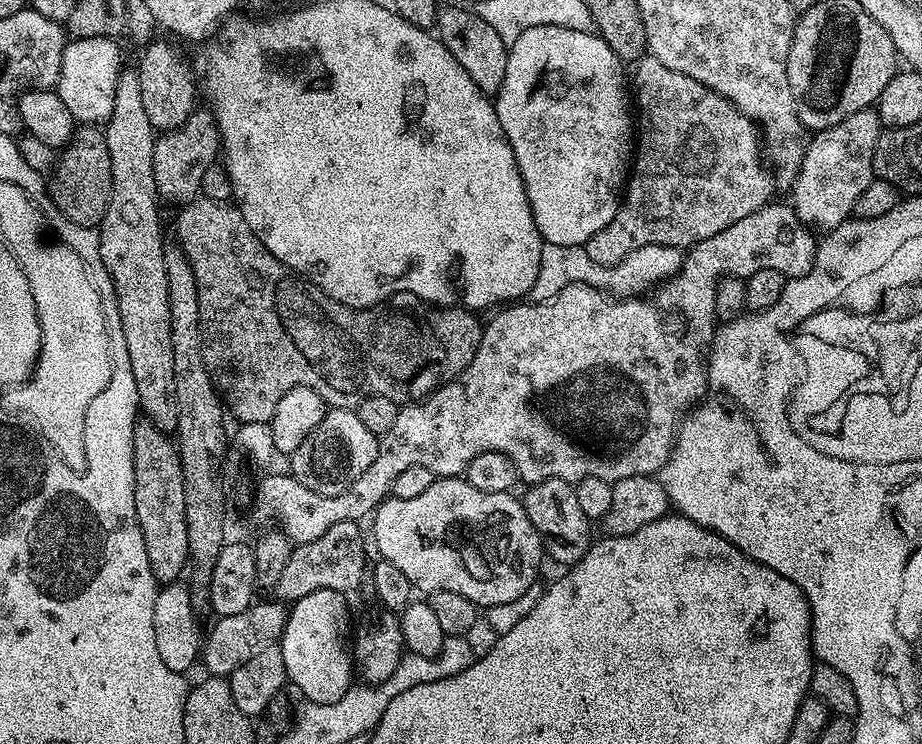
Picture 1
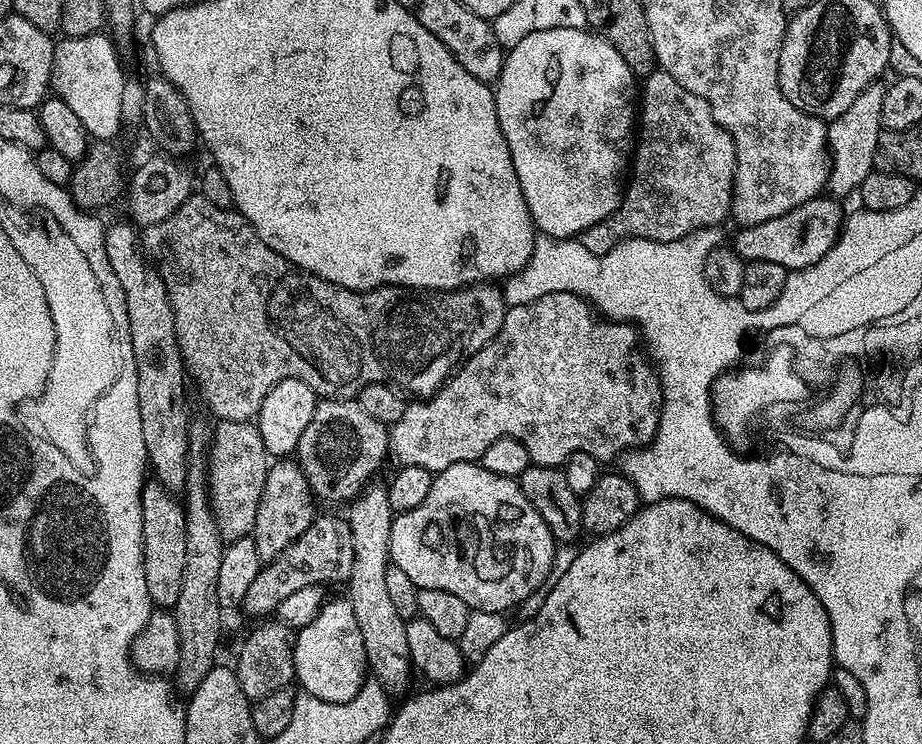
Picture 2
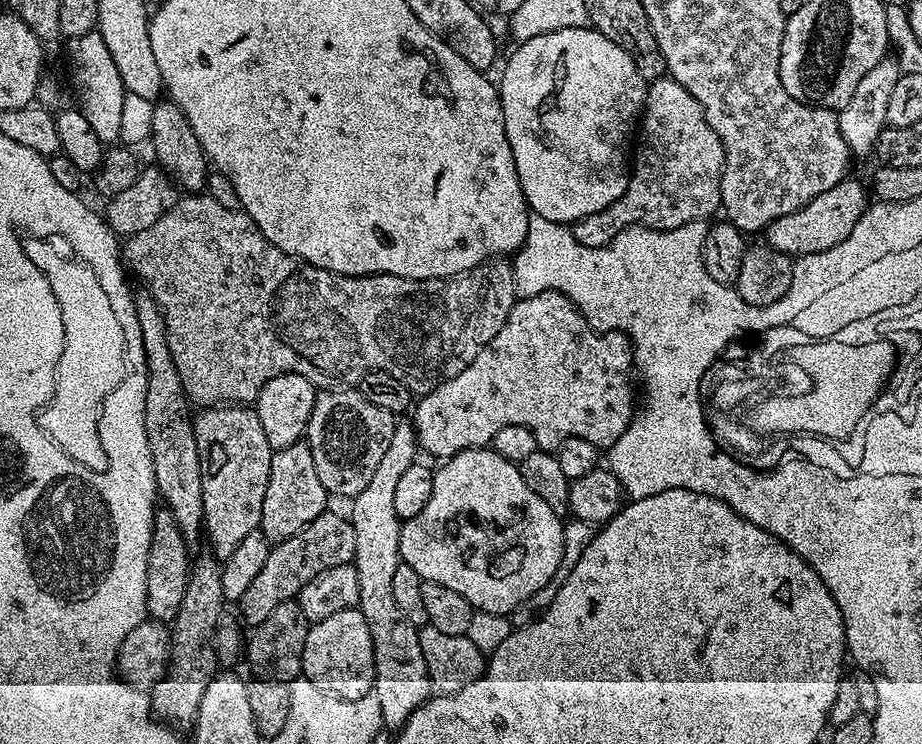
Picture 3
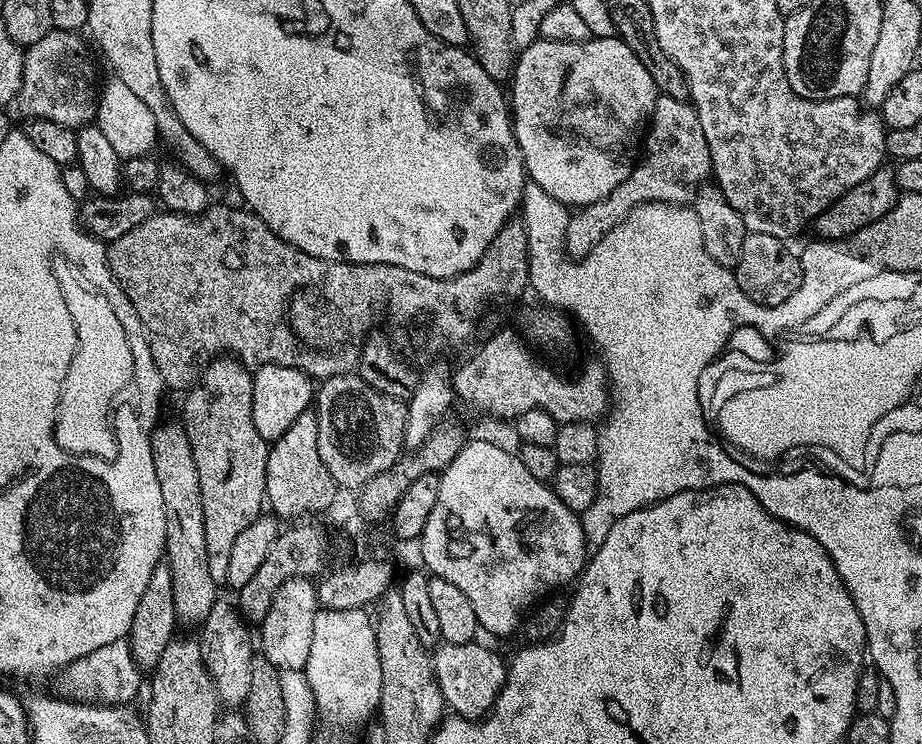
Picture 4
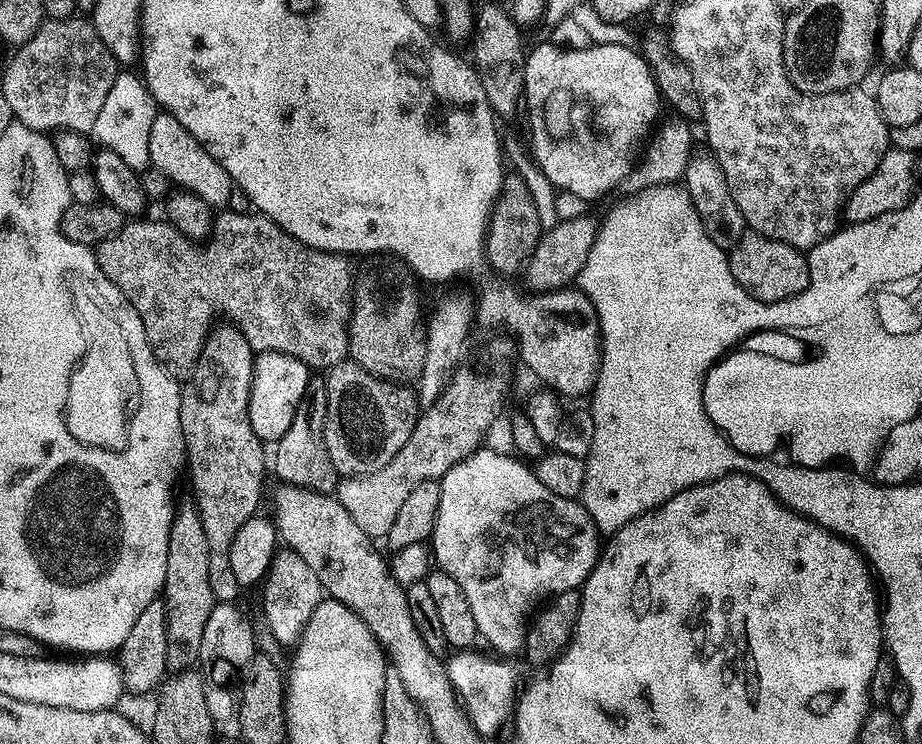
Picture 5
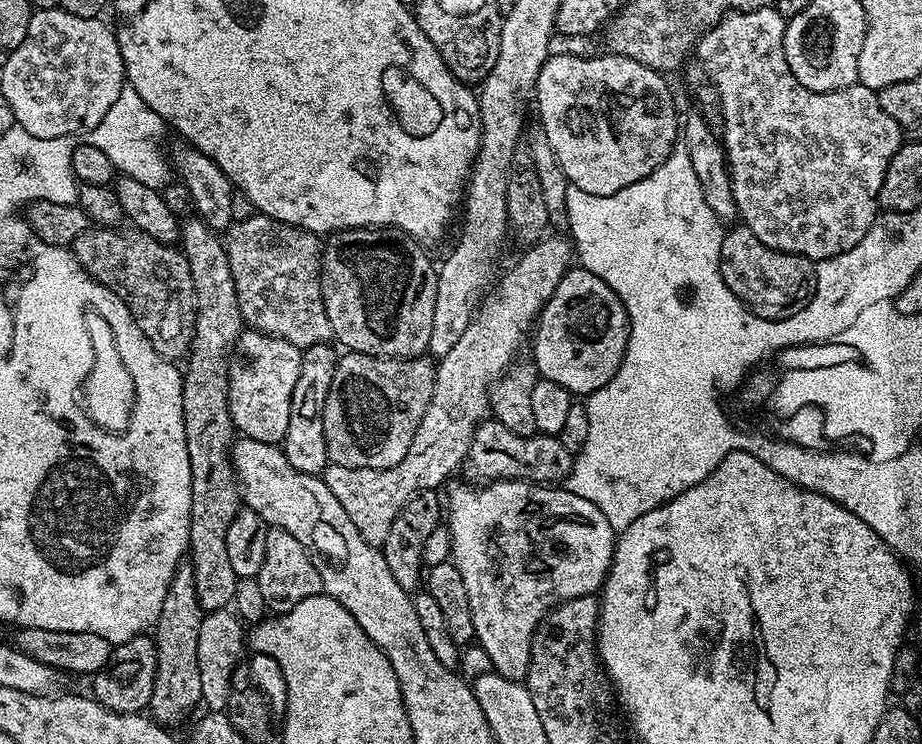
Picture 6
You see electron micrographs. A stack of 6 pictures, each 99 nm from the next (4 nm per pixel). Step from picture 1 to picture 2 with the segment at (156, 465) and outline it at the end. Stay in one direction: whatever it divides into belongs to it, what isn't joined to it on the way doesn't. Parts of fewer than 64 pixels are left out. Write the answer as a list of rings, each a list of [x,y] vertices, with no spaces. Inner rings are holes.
[[[155,478],[144,481],[140,495],[142,502],[142,534],[144,535],[144,569],[146,570],[146,590],[150,590],[153,605],[160,610],[175,609],[178,593],[182,590],[182,570],[186,570],[186,514],[179,495],[171,487]]]

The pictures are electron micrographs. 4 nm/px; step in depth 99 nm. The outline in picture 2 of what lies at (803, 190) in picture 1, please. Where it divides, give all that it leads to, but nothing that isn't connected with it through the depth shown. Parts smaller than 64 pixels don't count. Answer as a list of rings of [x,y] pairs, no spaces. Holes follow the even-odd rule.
[[[883,83],[871,84],[869,88],[862,90],[862,94],[858,94],[858,98],[854,98],[854,106],[850,106],[846,114],[827,125],[830,167],[826,188],[833,197],[841,198],[840,196],[848,196],[851,192],[853,195],[864,179],[874,171],[874,154],[882,131],[880,119],[884,90]]]

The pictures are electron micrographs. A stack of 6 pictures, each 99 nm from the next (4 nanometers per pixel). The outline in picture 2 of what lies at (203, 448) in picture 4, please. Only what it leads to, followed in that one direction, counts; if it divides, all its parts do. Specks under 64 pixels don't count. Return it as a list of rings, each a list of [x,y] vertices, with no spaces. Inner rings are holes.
[[[221,420],[215,425],[208,459],[208,488],[212,491],[212,509],[218,518],[218,530],[225,542],[252,535],[269,467],[270,457],[262,446],[262,434],[255,423]]]

